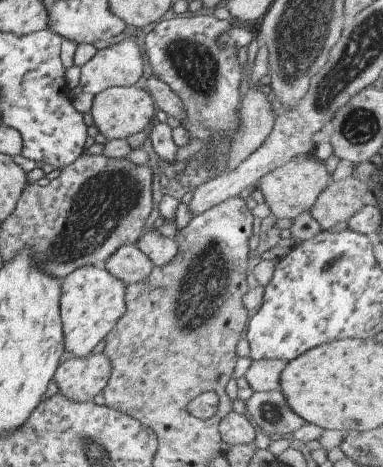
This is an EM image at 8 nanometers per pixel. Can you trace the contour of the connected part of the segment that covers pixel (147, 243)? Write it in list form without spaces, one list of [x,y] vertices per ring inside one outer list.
[[[155,228],[140,236],[136,245],[157,267],[167,265],[178,254],[179,249],[176,237],[163,237]]]

